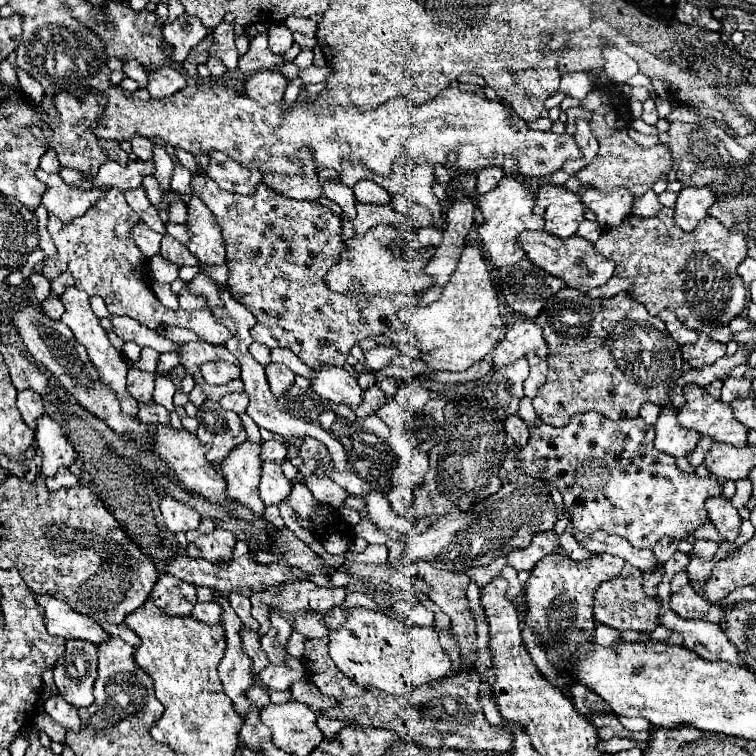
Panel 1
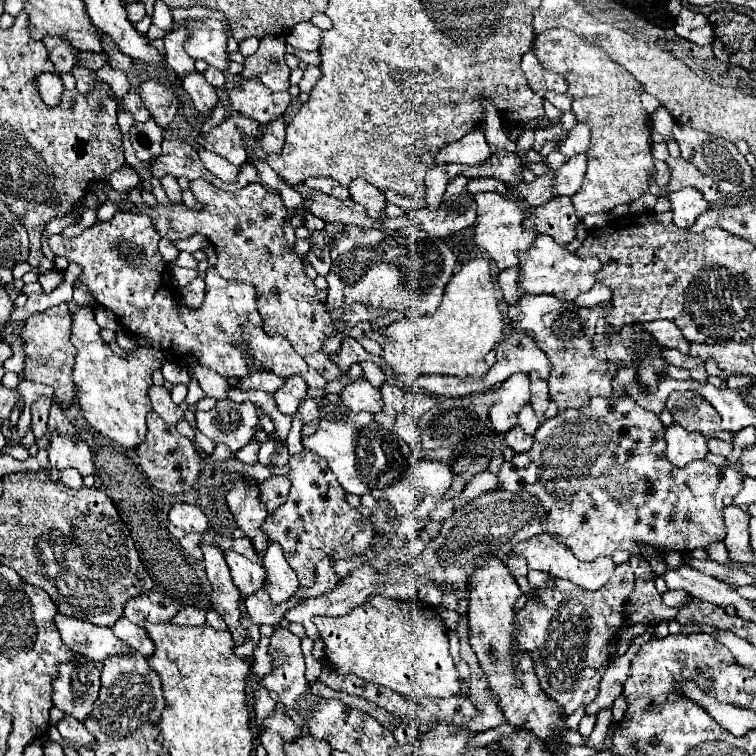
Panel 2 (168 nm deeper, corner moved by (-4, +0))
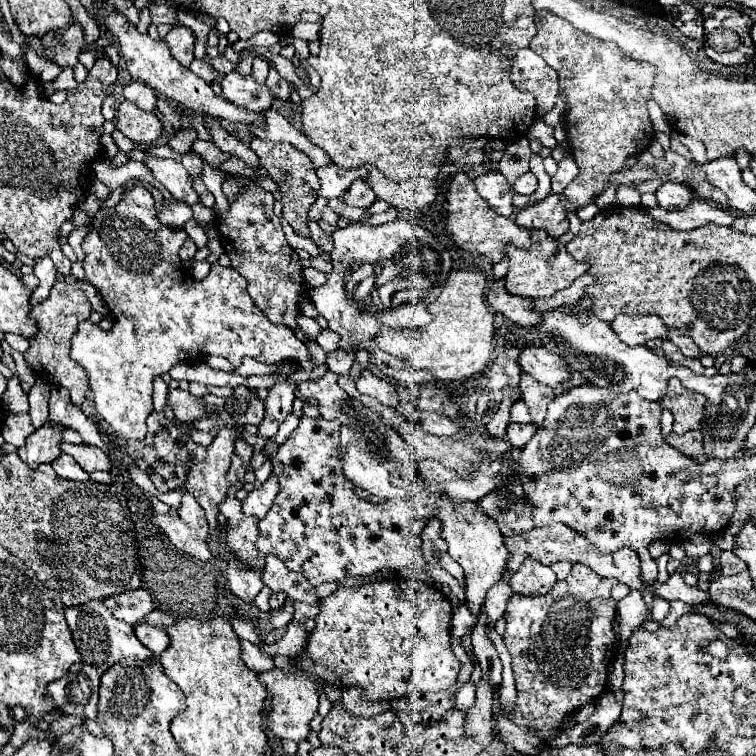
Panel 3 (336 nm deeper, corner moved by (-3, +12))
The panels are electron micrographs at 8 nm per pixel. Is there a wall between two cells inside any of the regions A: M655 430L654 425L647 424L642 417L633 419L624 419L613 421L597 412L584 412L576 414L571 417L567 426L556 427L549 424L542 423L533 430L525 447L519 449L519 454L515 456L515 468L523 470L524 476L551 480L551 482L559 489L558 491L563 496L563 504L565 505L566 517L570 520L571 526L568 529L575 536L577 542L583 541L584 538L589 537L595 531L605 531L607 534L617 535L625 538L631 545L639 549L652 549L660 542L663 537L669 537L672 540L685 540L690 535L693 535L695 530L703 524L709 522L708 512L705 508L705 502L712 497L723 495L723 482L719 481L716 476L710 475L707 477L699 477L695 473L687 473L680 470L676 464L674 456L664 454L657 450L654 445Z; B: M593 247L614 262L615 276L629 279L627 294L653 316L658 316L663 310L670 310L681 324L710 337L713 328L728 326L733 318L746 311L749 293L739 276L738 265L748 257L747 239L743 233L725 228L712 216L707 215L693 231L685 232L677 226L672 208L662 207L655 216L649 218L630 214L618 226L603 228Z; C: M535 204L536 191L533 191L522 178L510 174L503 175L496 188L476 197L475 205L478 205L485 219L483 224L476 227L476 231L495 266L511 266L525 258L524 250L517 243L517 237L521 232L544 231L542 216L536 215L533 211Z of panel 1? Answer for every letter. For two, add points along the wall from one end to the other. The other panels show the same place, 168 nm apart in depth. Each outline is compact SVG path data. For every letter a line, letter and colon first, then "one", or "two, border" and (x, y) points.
A: one
B: one
C: one

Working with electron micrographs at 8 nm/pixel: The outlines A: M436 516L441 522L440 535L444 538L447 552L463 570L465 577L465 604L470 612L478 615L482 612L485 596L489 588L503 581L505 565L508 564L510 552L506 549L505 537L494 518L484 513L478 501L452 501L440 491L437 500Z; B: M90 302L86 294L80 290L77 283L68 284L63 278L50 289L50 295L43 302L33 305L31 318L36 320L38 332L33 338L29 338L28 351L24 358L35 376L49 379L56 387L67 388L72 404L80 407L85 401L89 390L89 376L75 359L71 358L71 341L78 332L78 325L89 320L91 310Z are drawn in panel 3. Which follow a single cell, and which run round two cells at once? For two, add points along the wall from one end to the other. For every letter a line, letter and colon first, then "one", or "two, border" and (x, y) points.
A: one
B: one

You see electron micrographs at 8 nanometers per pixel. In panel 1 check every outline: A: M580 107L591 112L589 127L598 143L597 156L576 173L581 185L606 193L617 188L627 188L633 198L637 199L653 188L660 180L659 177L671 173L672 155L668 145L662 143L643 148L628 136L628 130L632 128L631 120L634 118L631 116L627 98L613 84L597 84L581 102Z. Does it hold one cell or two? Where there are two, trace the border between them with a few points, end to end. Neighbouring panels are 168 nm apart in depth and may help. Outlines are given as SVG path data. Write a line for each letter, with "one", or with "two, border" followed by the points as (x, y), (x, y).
A: one

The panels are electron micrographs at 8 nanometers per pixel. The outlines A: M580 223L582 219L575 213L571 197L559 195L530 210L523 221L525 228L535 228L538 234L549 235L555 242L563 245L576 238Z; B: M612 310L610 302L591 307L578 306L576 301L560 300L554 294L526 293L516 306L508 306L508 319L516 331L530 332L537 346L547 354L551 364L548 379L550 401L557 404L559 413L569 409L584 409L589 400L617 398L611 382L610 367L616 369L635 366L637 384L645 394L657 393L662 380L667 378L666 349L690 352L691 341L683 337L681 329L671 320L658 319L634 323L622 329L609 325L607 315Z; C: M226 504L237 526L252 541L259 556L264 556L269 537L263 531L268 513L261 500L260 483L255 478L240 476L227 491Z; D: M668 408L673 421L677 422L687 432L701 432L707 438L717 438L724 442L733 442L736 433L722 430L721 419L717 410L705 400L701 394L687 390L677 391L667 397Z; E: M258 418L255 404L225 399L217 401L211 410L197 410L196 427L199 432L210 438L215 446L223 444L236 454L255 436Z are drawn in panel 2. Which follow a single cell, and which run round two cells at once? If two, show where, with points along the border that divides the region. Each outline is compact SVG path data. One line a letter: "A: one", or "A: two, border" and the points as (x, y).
A: one
B: two, border (643, 323), (642, 326), (664, 350)
C: one
D: one
E: one

